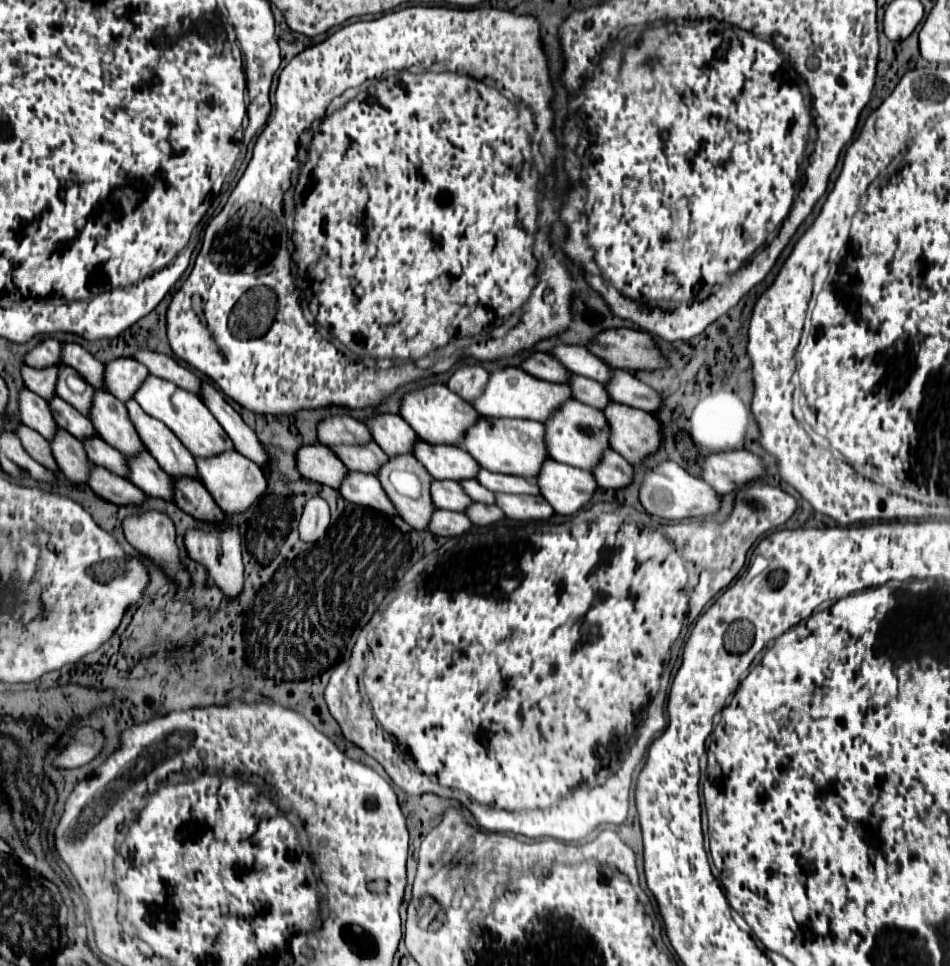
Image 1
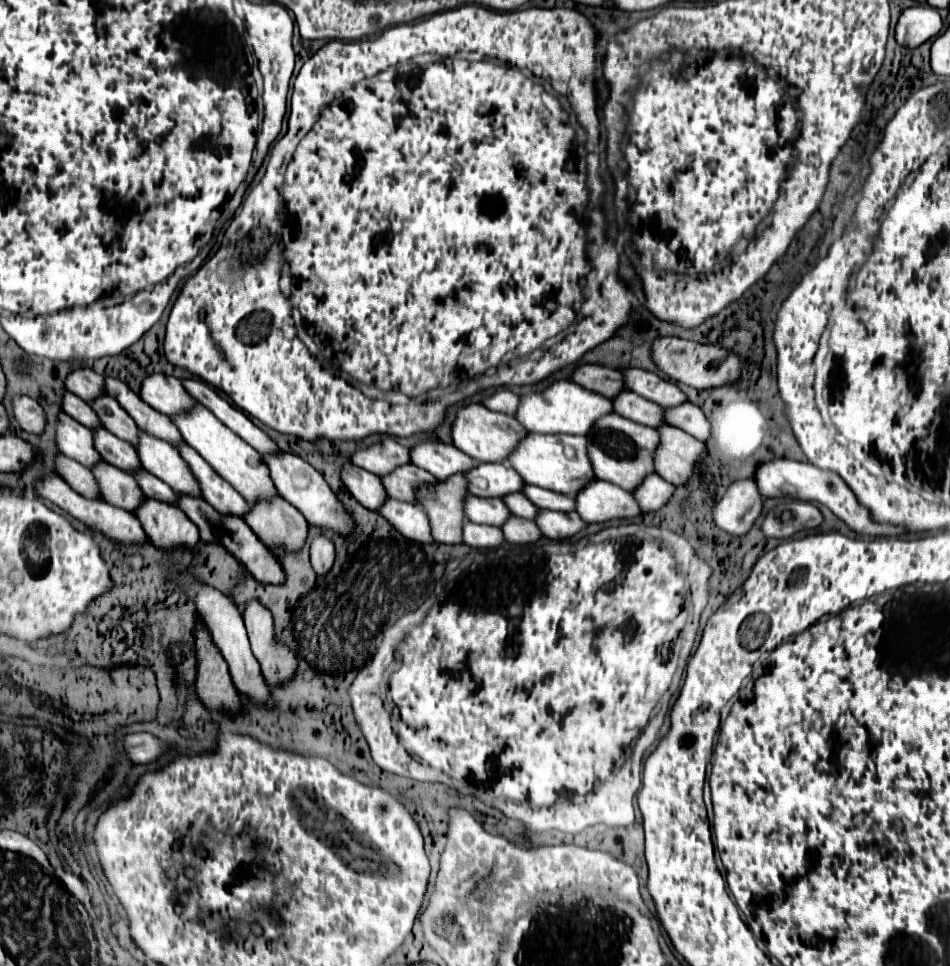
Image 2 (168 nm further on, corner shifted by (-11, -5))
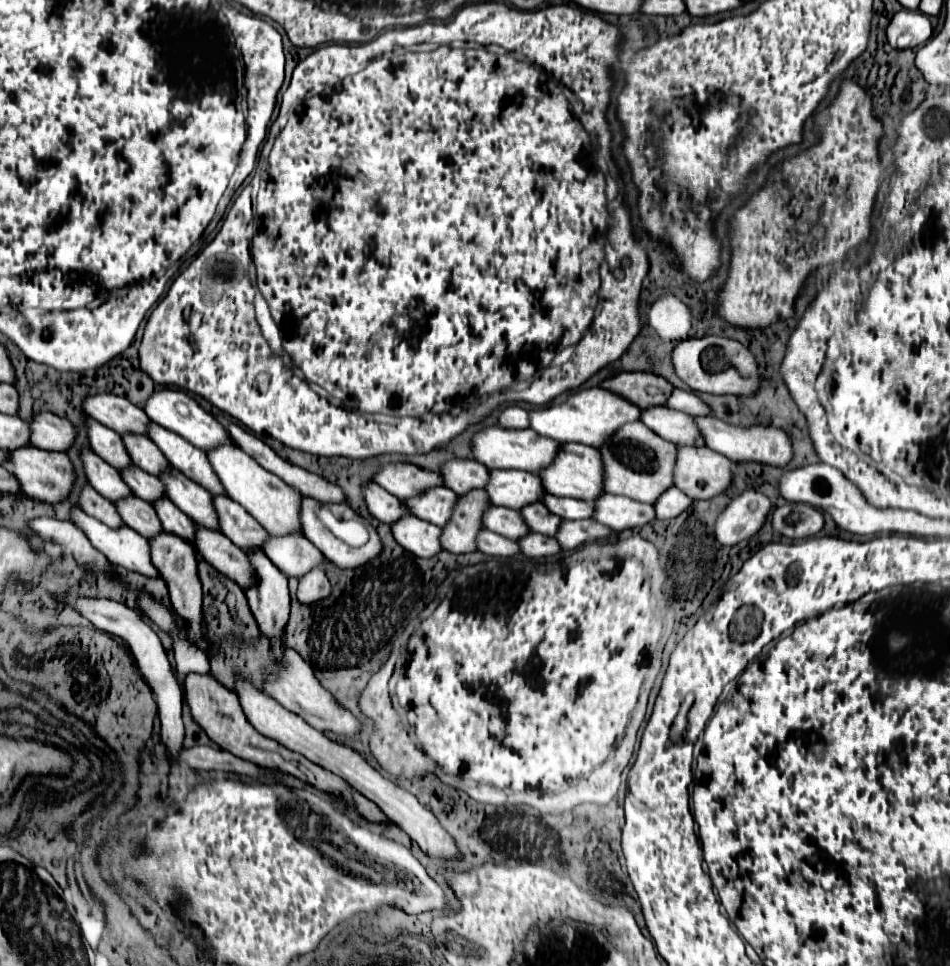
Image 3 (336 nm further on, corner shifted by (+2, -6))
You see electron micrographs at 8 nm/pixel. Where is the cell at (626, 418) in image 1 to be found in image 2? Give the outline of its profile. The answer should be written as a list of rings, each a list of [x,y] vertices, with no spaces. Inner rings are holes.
[[[672,425],[658,427],[658,433],[660,433],[660,445],[658,445],[656,459],[654,459],[658,475],[662,479],[666,479],[668,483],[672,483],[672,485],[686,485],[692,479],[694,471],[696,471],[696,463],[706,453],[706,443],[698,441],[696,437],[684,433],[678,427],[672,427]]]

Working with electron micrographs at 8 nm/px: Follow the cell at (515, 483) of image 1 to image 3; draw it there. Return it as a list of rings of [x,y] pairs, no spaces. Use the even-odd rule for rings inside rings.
[[[545,494],[541,498],[541,502],[545,504],[545,508],[551,514],[557,514],[559,518],[565,518],[565,520],[579,520],[579,518],[587,518],[587,514],[591,514],[591,504],[585,500],[557,498],[557,496]]]

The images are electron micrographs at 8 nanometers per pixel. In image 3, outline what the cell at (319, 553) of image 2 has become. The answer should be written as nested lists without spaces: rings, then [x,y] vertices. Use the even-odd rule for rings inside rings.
[[[315,568],[311,572],[307,572],[301,580],[299,580],[299,590],[297,590],[297,598],[305,604],[313,604],[321,598],[329,596],[329,580],[325,576],[323,570]]]

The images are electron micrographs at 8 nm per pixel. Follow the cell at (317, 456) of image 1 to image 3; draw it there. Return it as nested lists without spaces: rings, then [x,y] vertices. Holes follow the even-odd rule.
[[[365,482],[361,486],[361,494],[369,514],[381,522],[389,524],[389,522],[395,522],[397,516],[407,514],[407,510],[399,506],[399,498],[395,498],[393,494],[387,494],[387,490],[383,490],[381,486],[375,486],[375,482]]]

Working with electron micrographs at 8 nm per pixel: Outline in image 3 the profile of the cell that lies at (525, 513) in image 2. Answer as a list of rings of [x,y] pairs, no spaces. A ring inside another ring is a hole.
[[[539,502],[527,504],[519,512],[521,512],[525,524],[529,526],[529,530],[545,534],[545,536],[555,536],[555,526],[559,526],[561,518],[551,514],[543,504],[539,504]]]

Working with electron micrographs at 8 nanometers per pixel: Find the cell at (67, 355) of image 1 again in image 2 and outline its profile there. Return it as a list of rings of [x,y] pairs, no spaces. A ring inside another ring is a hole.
[[[106,379],[106,389],[110,397],[114,397],[126,409],[128,415],[132,415],[132,419],[140,429],[152,433],[152,437],[160,437],[162,441],[168,441],[174,447],[176,441],[184,441],[178,427],[170,421],[170,417],[158,413],[148,403],[140,401],[140,397],[132,389],[128,389],[126,383],[118,379]]]

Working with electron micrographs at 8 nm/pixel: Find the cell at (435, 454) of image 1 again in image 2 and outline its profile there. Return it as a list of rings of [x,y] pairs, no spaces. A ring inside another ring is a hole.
[[[480,463],[464,473],[470,493],[476,497],[506,497],[524,489],[524,479],[504,463]]]

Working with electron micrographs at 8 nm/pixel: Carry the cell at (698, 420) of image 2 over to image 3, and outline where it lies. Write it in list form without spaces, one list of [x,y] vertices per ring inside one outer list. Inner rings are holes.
[[[695,416],[693,420],[697,424],[699,434],[705,440],[705,446],[727,456],[729,460],[735,460],[735,462],[755,460],[755,462],[763,462],[763,464],[771,464],[779,468],[787,466],[787,462],[791,460],[791,442],[787,442],[787,434],[783,434],[783,430],[767,430],[765,426],[737,428],[713,416]]]

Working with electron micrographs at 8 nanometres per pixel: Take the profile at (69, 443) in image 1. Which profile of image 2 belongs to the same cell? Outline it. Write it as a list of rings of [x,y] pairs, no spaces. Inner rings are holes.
[[[102,461],[92,469],[92,473],[100,485],[104,501],[108,501],[110,505],[120,505],[120,509],[134,513],[136,505],[140,505],[140,501],[146,497],[144,493],[140,493],[140,485],[132,481],[132,475],[116,469],[114,465]]]

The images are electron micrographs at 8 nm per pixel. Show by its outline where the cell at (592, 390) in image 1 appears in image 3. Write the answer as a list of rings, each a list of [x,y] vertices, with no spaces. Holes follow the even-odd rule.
[[[649,406],[641,410],[641,422],[651,428],[655,434],[669,442],[687,442],[687,444],[703,444],[691,416],[679,410],[671,410],[665,406]]]

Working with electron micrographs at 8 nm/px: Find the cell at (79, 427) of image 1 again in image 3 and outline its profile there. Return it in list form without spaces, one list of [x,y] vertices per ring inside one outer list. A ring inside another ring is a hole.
[[[135,464],[119,470],[119,474],[121,474],[123,482],[131,488],[131,492],[147,502],[151,502],[151,498],[159,498],[159,494],[163,494],[163,486],[159,486],[159,478],[147,474],[145,470],[141,470]]]

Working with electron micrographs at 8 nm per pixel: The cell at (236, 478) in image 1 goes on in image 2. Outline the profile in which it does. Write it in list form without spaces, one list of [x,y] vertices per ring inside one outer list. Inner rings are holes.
[[[284,497],[250,505],[250,513],[244,521],[260,541],[274,549],[302,549],[308,539],[308,523],[304,515]]]

